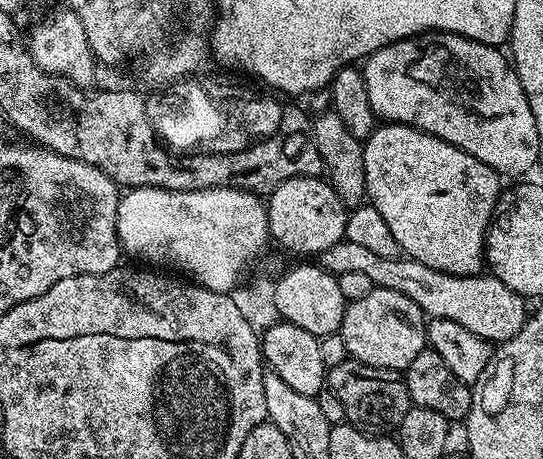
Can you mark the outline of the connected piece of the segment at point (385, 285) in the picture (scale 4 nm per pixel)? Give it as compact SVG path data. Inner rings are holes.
M344 240L339 244L331 244L331 248L324 250L319 256L319 265L336 275L343 272L363 272L371 279L374 287L403 292L403 296L407 296L407 300L415 300L415 304L419 304L419 308L429 318L451 320L454 324L467 328L467 332L475 332L475 336L490 344L511 340L511 336L515 336L515 332L523 328L527 317L526 299L489 272L455 276L439 272L435 268L427 268L427 264L419 264L413 258L378 256L368 248Z

